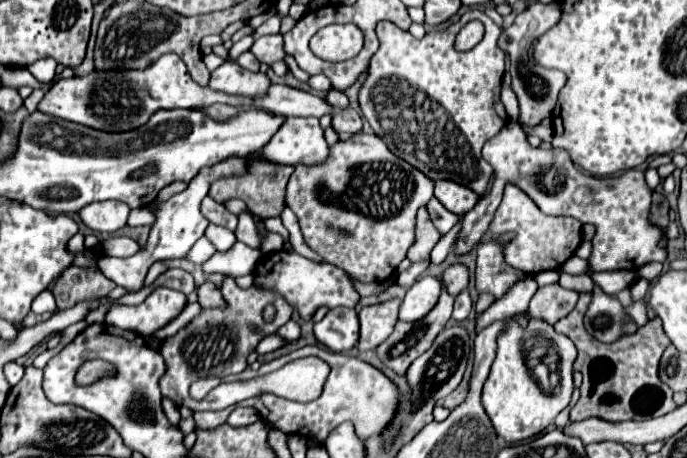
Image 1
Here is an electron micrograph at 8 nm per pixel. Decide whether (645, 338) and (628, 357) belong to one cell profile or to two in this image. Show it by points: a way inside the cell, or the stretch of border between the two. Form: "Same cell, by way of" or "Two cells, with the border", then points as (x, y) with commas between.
Same cell, by way of (638, 351)

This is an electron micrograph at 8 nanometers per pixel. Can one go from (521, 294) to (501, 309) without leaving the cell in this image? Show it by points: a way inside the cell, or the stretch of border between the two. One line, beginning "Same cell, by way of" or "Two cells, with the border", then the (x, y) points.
Same cell, by way of (510, 302)

